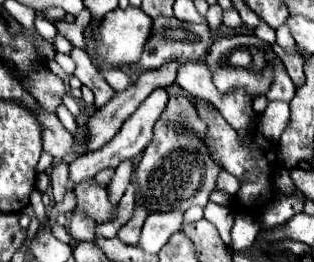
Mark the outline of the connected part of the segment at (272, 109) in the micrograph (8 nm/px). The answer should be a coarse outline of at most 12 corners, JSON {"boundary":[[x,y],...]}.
{"boundary":[[269,102],[257,128],[279,140],[289,122],[289,104]]}

